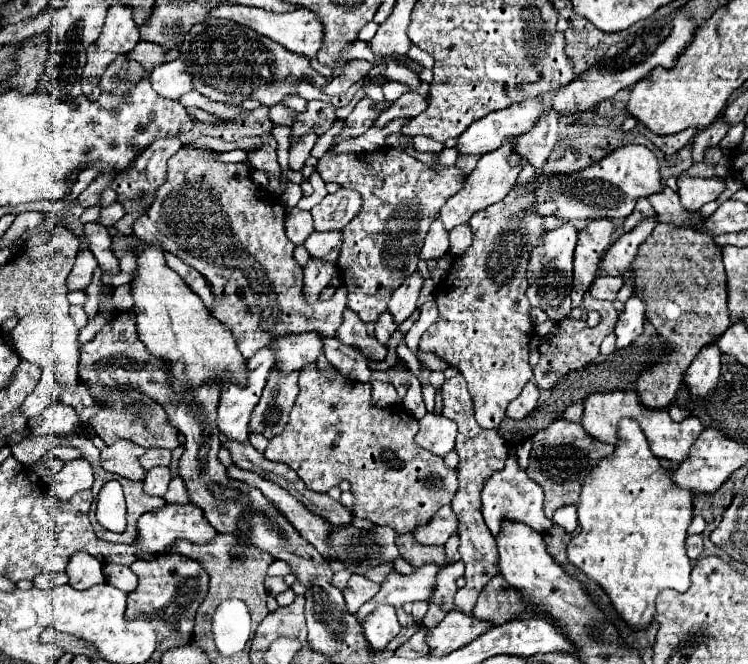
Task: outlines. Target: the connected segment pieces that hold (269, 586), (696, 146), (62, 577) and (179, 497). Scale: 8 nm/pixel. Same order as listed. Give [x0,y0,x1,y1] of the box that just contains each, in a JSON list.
[[265,577,289,597],[693,117,731,161],[33,573,67,589],[165,477,189,503]]

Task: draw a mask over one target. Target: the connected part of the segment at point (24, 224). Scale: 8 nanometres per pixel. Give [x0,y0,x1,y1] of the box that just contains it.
[1,211,45,249]

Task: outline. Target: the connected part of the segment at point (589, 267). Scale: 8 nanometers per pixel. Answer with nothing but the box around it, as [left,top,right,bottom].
[573,219,615,307]

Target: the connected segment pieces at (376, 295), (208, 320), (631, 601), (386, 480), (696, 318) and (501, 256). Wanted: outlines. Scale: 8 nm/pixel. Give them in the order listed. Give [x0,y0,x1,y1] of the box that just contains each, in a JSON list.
[[315,135,465,323],[131,241,245,393],[567,419,693,627],[263,363,459,533],[631,223,729,409],[421,185,547,429]]

